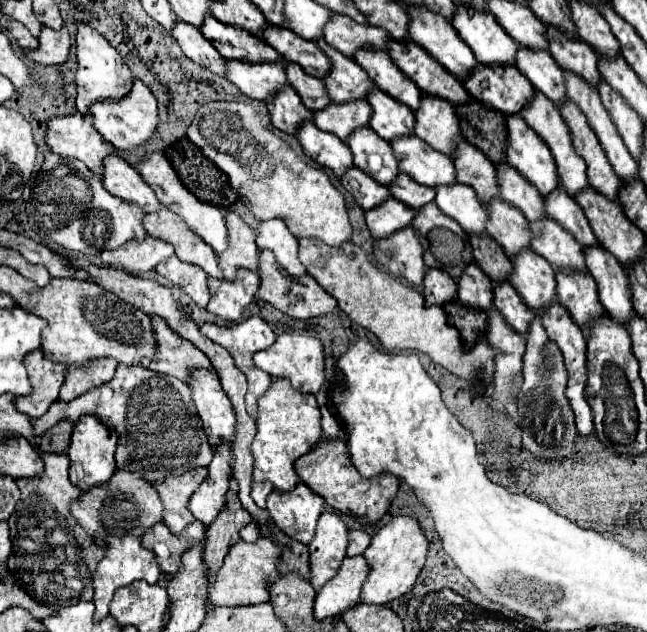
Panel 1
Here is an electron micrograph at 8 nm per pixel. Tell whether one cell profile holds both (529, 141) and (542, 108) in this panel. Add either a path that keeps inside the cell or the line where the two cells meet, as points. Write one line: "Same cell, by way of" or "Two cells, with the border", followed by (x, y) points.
Two cells, with the border (521, 114), (521, 118), (537, 132), (540, 139), (544, 140), (544, 143), (547, 143), (555, 161), (560, 187)

